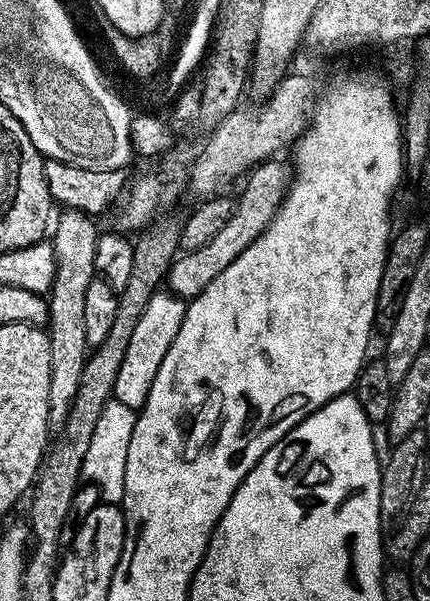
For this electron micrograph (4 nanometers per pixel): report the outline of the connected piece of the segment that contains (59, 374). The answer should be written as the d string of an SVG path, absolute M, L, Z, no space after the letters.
M75 208L62 210L55 221L51 242L55 253L56 273L51 294L47 299L47 334L51 345L51 389L47 393L49 402L49 430L56 433L67 421L68 413L75 401L79 379L83 374L85 360L91 348L87 341L86 320L83 312L86 305L87 287L94 282L94 267L98 229L96 223L84 211Z

